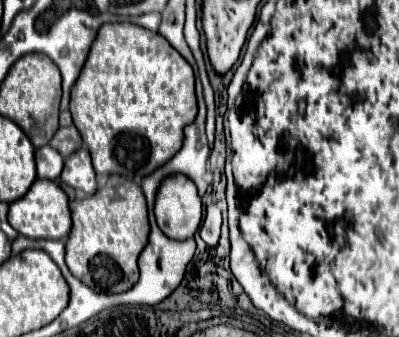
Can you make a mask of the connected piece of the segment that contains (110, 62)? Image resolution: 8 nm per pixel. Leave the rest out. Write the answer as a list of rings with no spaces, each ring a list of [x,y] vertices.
[[[106,23],[100,27],[88,61],[70,91],[70,113],[84,145],[92,155],[96,173],[118,173],[134,183],[172,159],[182,147],[182,129],[198,113],[194,93],[194,71],[186,59],[158,33],[132,23]]]

